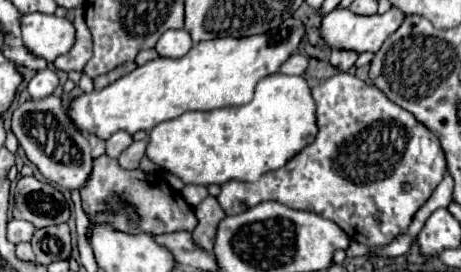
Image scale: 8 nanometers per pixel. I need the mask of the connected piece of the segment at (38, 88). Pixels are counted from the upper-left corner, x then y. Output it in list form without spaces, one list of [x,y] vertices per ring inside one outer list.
[[[45,68],[45,70],[37,72],[37,74],[31,78],[31,82],[27,84],[27,90],[29,90],[29,94],[31,94],[33,100],[41,100],[41,98],[45,98],[45,96],[51,96],[57,86],[59,86],[57,74],[55,74],[53,70]]]

